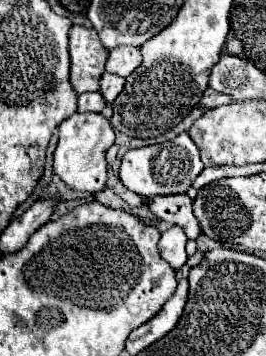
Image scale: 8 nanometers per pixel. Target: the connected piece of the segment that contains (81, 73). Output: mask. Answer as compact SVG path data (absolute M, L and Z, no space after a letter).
M70 28L70 84L76 94L96 92L104 74L108 50L98 42L94 28Z

